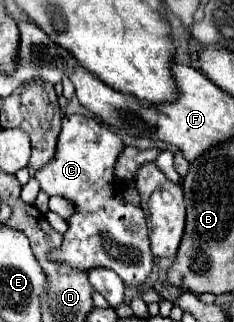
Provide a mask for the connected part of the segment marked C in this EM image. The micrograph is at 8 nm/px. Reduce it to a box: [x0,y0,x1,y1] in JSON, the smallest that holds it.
[34,114,152,284]

